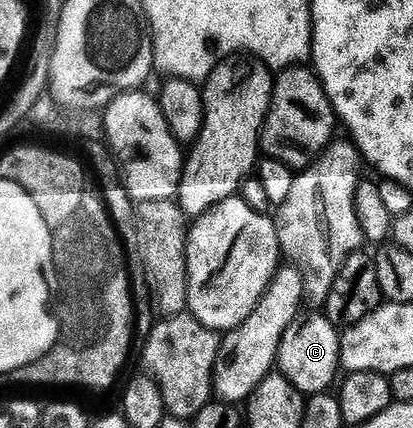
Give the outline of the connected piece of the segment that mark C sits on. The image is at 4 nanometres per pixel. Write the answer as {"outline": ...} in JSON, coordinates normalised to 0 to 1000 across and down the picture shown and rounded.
{"outline":[[[755,731],[748,745],[719,743],[692,769],[678,799],[673,832],[676,874],[692,879],[736,925],[782,923],[814,886],[814,864],[826,864],[823,785],[816,757],[804,755],[792,734]]]}

